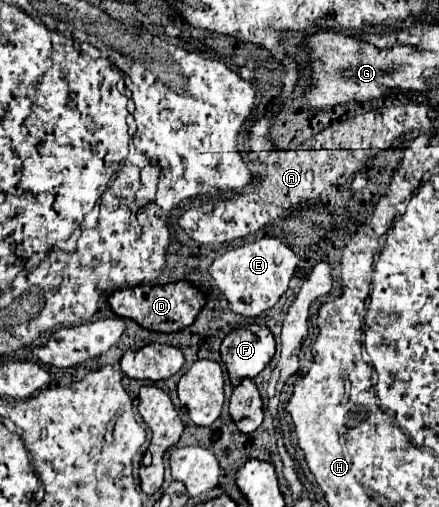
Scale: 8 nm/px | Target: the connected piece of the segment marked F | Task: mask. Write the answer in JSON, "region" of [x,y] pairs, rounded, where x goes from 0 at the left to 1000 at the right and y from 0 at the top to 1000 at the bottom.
{"region":[[[567,639],[567,643],[549,643],[549,647],[526,651],[503,679],[503,710],[517,722],[531,761],[544,761],[544,753],[554,746],[581,746],[613,718],[622,698],[626,698],[622,659],[608,643],[590,643],[590,639]]]}

